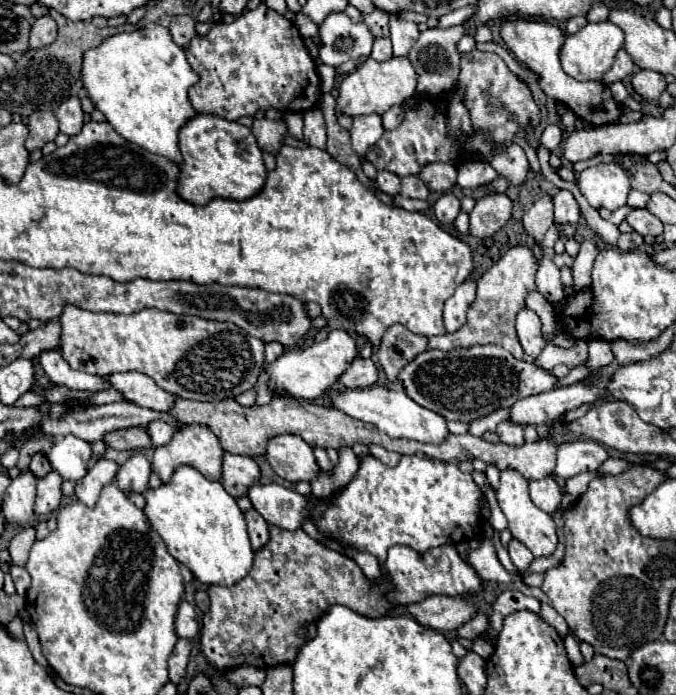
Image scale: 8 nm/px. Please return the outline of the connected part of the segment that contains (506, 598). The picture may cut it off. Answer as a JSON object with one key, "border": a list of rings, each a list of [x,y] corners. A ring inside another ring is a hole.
{"border":[[[504,591],[504,593],[496,599],[494,611],[492,611],[492,615],[490,615],[490,627],[488,627],[488,633],[490,633],[492,641],[496,641],[504,617],[510,615],[510,613],[514,613],[514,611],[522,611],[522,609],[540,613],[540,601],[534,599],[534,597],[524,595],[522,591]]]}

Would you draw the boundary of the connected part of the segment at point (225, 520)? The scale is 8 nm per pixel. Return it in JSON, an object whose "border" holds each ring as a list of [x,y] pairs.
{"border":[[[182,465],[174,471],[168,483],[162,483],[158,489],[146,489],[146,507],[144,513],[150,519],[152,527],[164,539],[168,553],[184,563],[194,577],[204,585],[234,585],[236,581],[244,579],[252,567],[254,551],[250,547],[250,539],[246,533],[244,513],[236,505],[236,499],[230,497],[218,481],[204,479],[194,467]]]}

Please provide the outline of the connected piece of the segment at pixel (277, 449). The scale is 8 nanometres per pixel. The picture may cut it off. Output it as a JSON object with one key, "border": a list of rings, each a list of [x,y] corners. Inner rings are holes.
{"border":[[[272,437],[272,441],[268,441],[266,459],[276,475],[292,483],[312,481],[320,473],[312,447],[300,437]]]}

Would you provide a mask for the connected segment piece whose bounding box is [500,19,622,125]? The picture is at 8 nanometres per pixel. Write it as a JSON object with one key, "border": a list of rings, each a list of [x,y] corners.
{"border":[[[534,19],[502,21],[500,35],[502,35],[506,47],[516,55],[516,59],[540,75],[540,87],[548,97],[552,97],[552,99],[560,101],[562,105],[566,105],[568,109],[572,109],[576,113],[576,117],[580,117],[588,125],[610,125],[610,123],[620,121],[622,109],[614,101],[610,89],[604,83],[576,81],[574,77],[570,77],[562,71],[560,49],[564,45],[566,35],[556,25],[546,23],[546,21],[534,21]]]}

